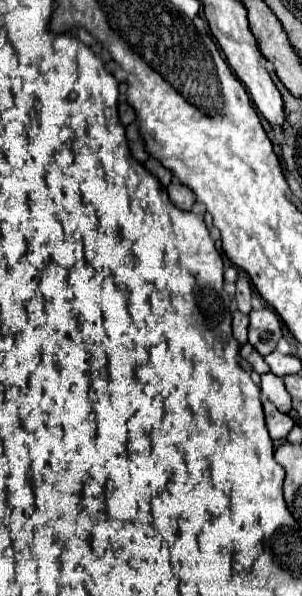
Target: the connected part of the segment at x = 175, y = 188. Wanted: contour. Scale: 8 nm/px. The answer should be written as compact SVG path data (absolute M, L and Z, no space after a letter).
M172 181L172 183L170 183L170 187L168 187L168 195L170 195L172 203L174 203L176 207L184 209L184 211L190 211L192 205L196 203L194 193L192 193L186 185L182 185L180 181Z

